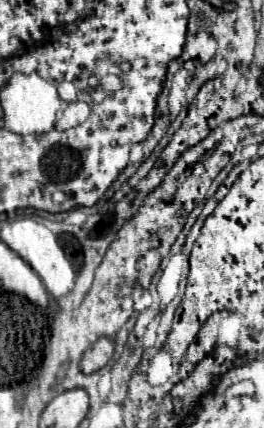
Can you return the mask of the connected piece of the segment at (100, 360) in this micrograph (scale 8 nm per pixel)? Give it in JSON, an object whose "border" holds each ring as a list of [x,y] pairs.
{"border":[[[101,337],[97,339],[85,353],[83,353],[83,359],[81,359],[81,371],[83,373],[93,373],[101,367],[105,367],[109,363],[109,359],[113,357],[113,339],[109,337]]]}

